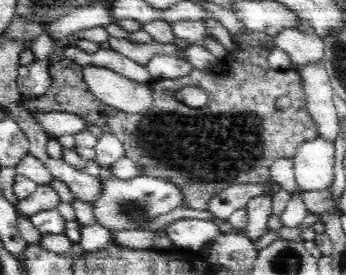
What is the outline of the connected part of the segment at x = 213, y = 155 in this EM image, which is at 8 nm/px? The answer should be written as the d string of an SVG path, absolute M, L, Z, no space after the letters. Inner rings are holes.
M263 48L237 49L219 64L224 64L224 69L217 70L213 74L196 69L191 75L179 78L181 82L195 79L197 86L208 94L208 102L203 108L189 108L183 102L179 102L173 96L175 94L173 88L177 86L173 80L157 80L153 86L150 86L153 92L151 107L143 112L128 114L99 101L84 82L83 67L69 59L63 59L51 66L49 73L52 84L41 98L28 100L21 97L19 103L31 115L35 115L36 112L79 115L93 126L115 135L115 138L123 143L125 157L145 170L142 175L163 178L177 184L183 191L181 194L183 206L195 210L208 210L209 200L231 185L271 181L270 168L275 160L283 158L293 160L295 151L302 142L313 140L318 136L317 125L307 111L302 77L295 69L274 70L271 68L269 51ZM281 96L291 99L291 106L285 110L278 110L275 107L277 99Z

